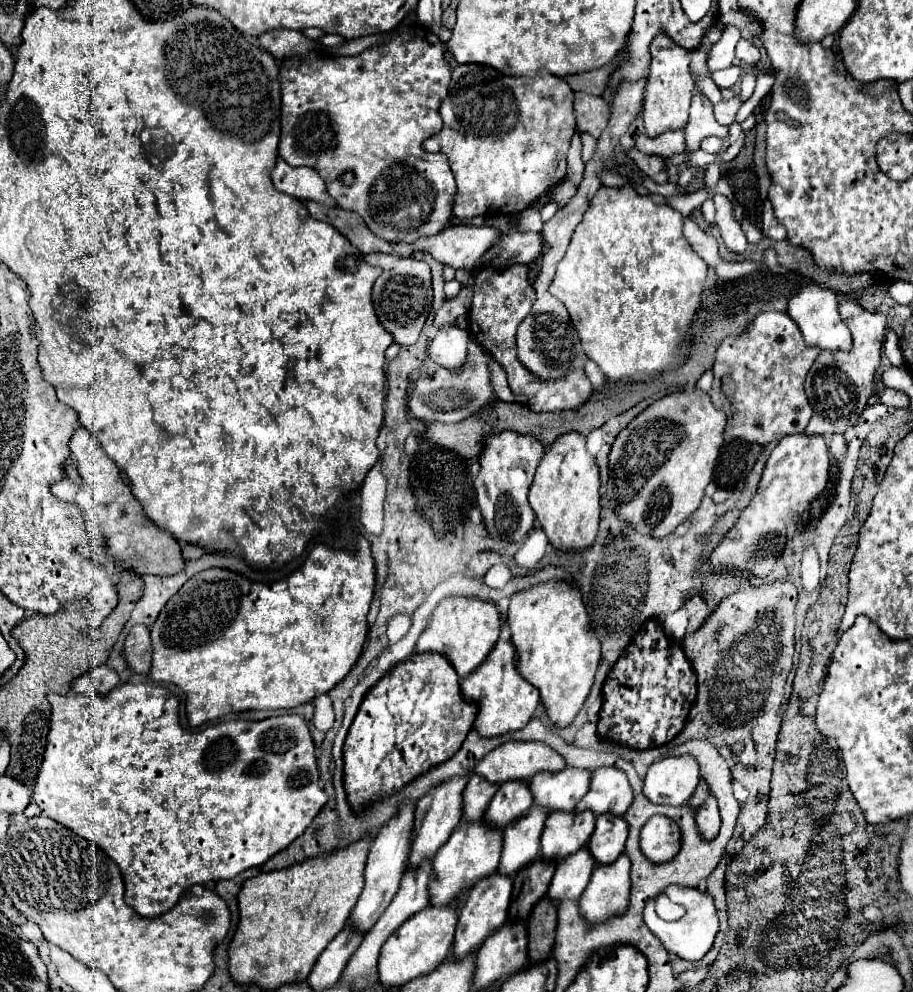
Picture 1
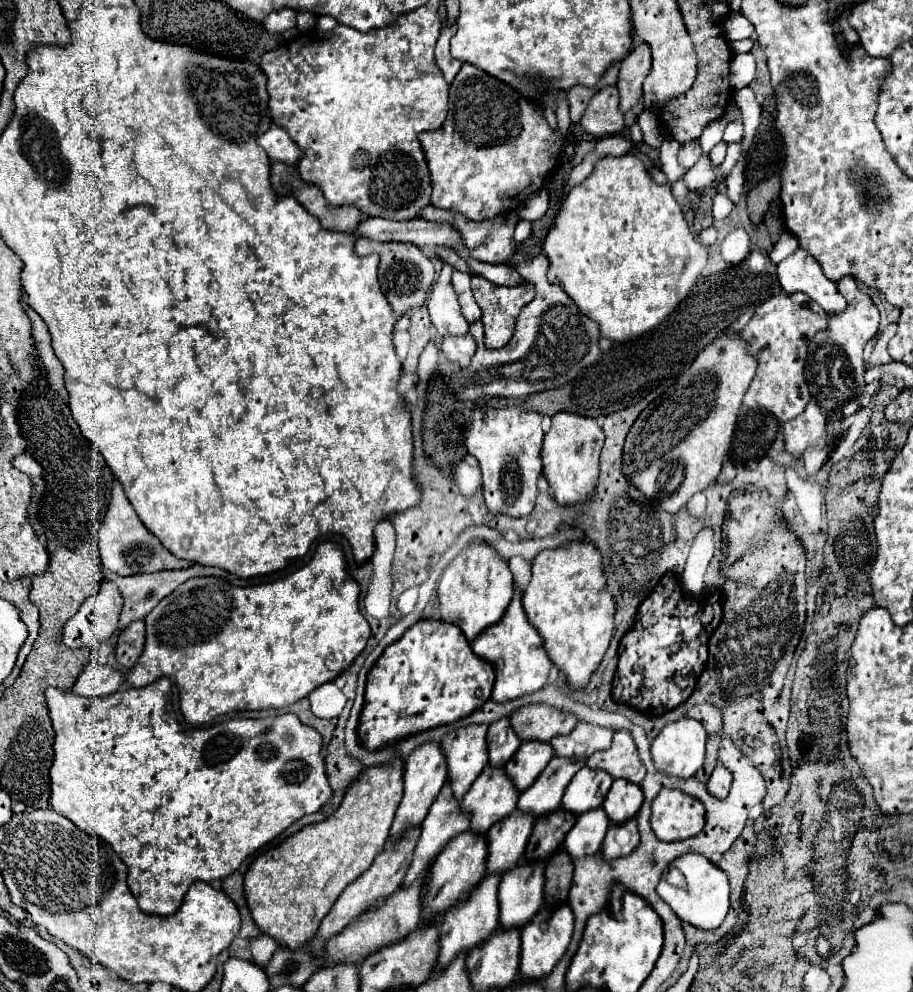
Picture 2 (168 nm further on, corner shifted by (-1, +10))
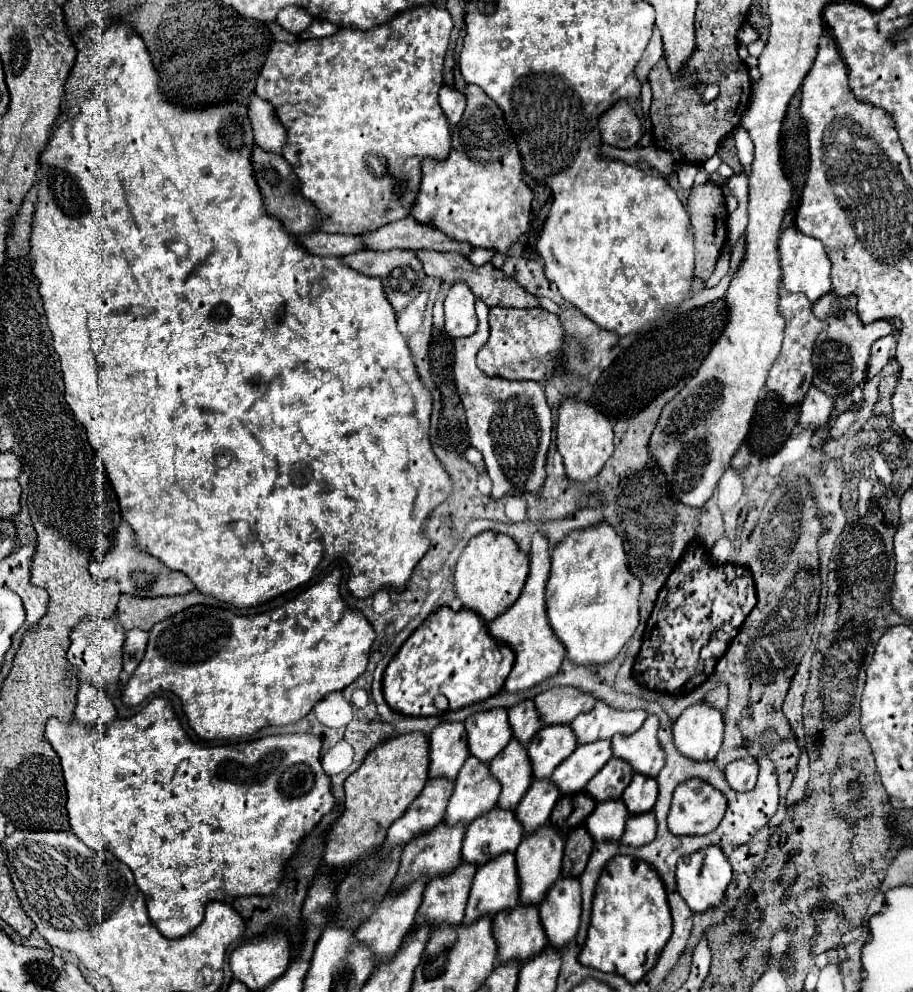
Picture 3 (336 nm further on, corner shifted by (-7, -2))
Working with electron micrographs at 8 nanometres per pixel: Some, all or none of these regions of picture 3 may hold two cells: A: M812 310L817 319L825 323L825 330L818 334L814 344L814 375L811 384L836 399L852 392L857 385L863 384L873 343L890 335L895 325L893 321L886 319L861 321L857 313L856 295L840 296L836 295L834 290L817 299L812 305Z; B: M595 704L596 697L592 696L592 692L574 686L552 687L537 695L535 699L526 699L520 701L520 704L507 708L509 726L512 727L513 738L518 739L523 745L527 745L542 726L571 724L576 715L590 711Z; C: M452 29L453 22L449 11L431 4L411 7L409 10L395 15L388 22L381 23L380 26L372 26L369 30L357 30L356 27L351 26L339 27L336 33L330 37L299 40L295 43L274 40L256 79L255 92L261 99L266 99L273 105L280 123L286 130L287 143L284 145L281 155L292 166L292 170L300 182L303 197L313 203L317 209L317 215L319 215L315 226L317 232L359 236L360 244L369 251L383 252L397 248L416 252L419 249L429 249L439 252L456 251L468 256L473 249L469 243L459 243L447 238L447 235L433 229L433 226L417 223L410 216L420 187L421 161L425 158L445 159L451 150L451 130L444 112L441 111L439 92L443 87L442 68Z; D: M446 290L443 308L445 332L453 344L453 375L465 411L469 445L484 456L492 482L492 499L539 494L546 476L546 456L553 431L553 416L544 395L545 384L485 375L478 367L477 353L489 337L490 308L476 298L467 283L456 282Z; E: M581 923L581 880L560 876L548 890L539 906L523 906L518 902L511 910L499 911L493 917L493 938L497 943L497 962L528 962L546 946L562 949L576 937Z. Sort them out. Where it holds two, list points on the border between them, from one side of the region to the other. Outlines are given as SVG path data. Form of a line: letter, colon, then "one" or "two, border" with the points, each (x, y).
A: one
B: two, border (534, 699), (535, 708), (539, 713), (542, 725)
C: two, border (409, 215), (378, 226), (373, 230), (367, 230), (359, 236)
D: two, border (477, 299), (474, 303), (476, 328), (467, 336), (453, 337), (451, 339)
E: two, border (538, 906), (540, 926), (544, 931), (547, 945)

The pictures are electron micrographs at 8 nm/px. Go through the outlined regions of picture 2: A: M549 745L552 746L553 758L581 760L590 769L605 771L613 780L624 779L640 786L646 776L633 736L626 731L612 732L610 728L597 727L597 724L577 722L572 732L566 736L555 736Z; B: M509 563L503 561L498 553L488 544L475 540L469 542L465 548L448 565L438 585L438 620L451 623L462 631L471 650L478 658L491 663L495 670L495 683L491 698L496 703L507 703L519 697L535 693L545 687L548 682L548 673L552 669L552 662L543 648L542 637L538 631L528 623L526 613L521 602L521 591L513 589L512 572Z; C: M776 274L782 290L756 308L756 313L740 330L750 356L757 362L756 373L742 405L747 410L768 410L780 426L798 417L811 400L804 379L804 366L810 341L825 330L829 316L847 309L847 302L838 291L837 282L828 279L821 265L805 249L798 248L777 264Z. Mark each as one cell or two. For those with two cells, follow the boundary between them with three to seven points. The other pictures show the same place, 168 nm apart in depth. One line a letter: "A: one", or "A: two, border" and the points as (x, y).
A: two, border (614, 732), (607, 749), (597, 751), (584, 763)
B: two, border (515, 591), (502, 617), (488, 626), (472, 644)
C: two, border (783, 291), (799, 291), (804, 293), (828, 316)

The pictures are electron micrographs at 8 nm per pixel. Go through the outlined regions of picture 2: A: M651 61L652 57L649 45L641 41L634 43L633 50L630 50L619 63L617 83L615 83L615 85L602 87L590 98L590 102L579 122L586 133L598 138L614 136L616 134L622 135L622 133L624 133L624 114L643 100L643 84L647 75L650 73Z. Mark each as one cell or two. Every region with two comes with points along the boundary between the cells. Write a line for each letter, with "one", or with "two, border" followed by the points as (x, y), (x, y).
A: two, border (615, 85), (618, 92), (618, 109), (623, 114)

